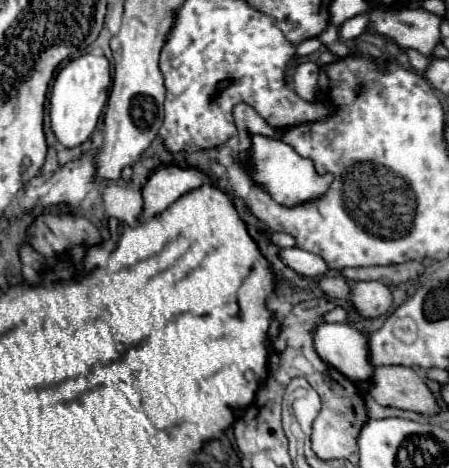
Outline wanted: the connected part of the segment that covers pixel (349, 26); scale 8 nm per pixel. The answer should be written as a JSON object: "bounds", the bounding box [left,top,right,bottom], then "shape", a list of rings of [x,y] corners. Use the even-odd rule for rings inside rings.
{"bounds":[340,10,370,38],"shape":[[[370,10],[346,20],[340,28],[340,36],[342,38],[356,38],[368,30],[370,30]]]}

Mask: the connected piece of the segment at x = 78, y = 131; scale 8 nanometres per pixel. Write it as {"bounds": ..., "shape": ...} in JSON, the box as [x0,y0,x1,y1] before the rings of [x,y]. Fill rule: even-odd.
{"bounds":[50,54,112,148],"shape":[[[82,54],[80,58],[74,58],[58,72],[50,94],[50,124],[54,136],[64,148],[76,148],[90,138],[98,124],[102,108],[108,102],[110,84],[112,76],[106,56]]]}

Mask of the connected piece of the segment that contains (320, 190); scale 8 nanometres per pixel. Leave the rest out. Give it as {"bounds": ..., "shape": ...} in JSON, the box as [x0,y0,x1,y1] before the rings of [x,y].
{"bounds":[252,136,332,206],"shape":[[[252,136],[252,164],[256,164],[256,176],[252,176],[252,180],[256,180],[256,184],[264,184],[264,188],[268,188],[268,194],[278,204],[296,206],[314,200],[316,196],[322,196],[332,182],[330,174],[318,174],[312,168],[312,160],[296,154],[292,146],[266,136]]]}

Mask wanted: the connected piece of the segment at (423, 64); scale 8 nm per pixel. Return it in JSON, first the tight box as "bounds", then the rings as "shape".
{"bounds":[406,50,430,72],"shape":[[[406,50],[406,52],[408,52],[408,60],[410,60],[410,64],[412,64],[412,68],[414,68],[416,72],[426,72],[426,70],[428,70],[430,60],[428,60],[426,56],[422,56],[422,54],[416,52],[416,50]]]}

